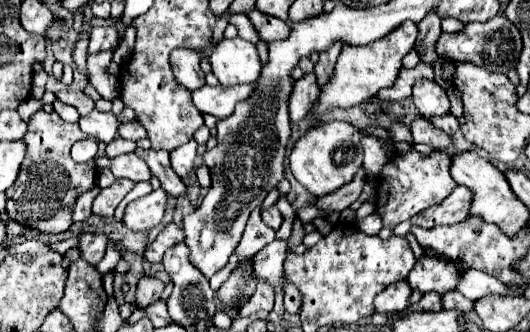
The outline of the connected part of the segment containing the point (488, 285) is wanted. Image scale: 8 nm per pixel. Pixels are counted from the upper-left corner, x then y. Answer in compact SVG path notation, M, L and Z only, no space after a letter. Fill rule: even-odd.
M466 270L460 276L460 284L456 284L456 290L470 298L470 300L478 300L486 294L512 294L512 288L506 290L504 284L500 284L498 280L494 280L492 276L478 272L478 270Z

